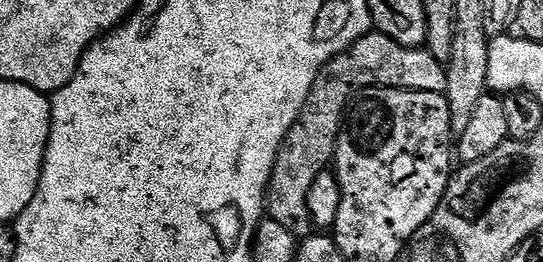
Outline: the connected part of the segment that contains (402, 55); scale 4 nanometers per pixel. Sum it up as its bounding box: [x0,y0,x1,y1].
[266,30,447,238]

